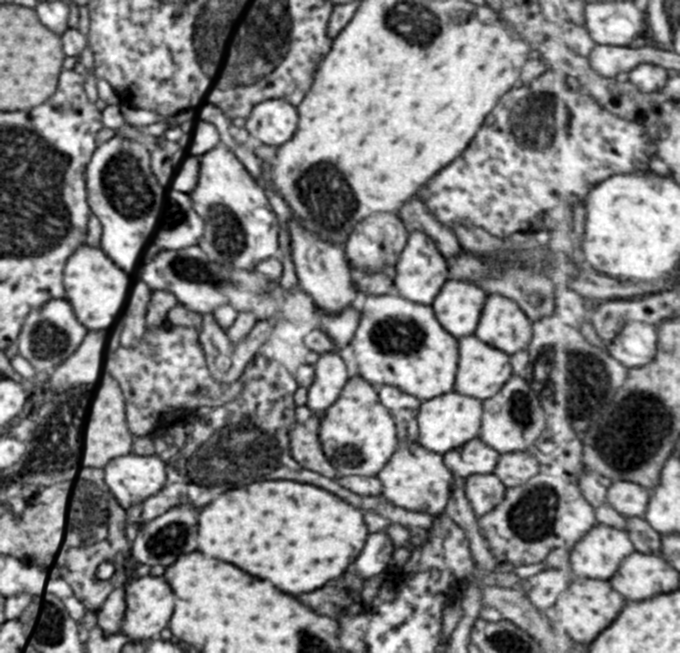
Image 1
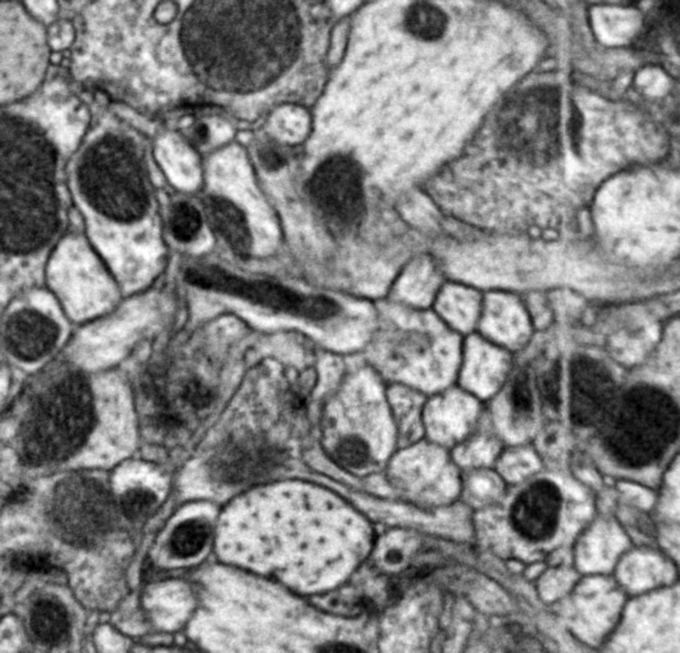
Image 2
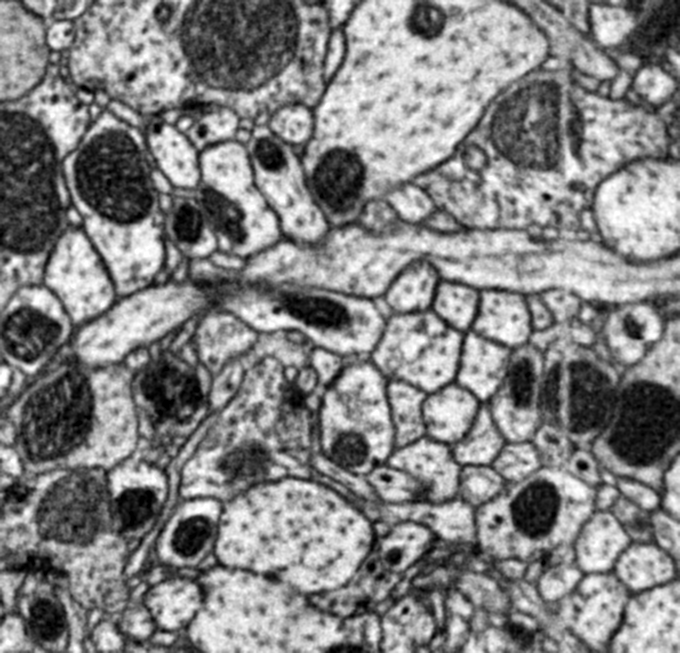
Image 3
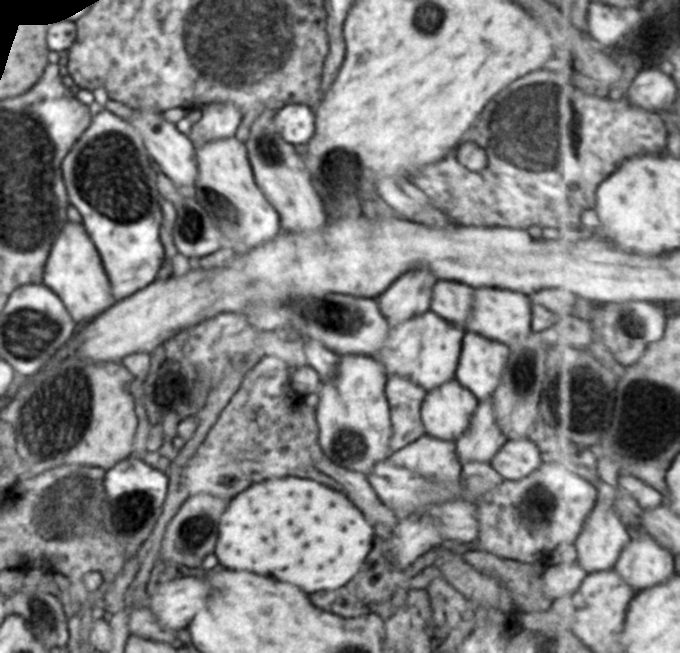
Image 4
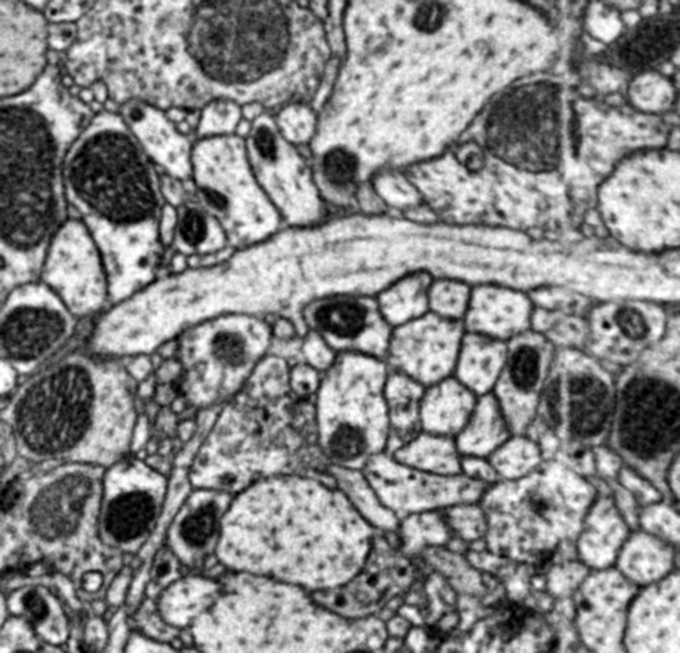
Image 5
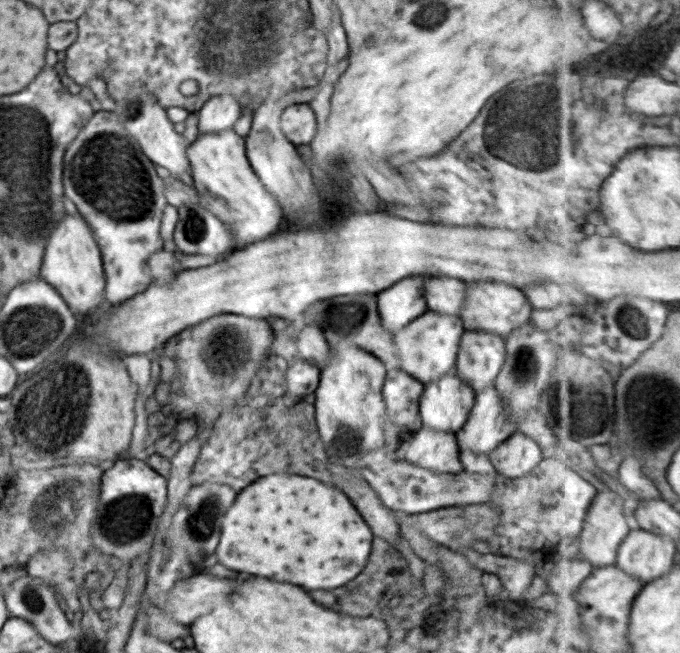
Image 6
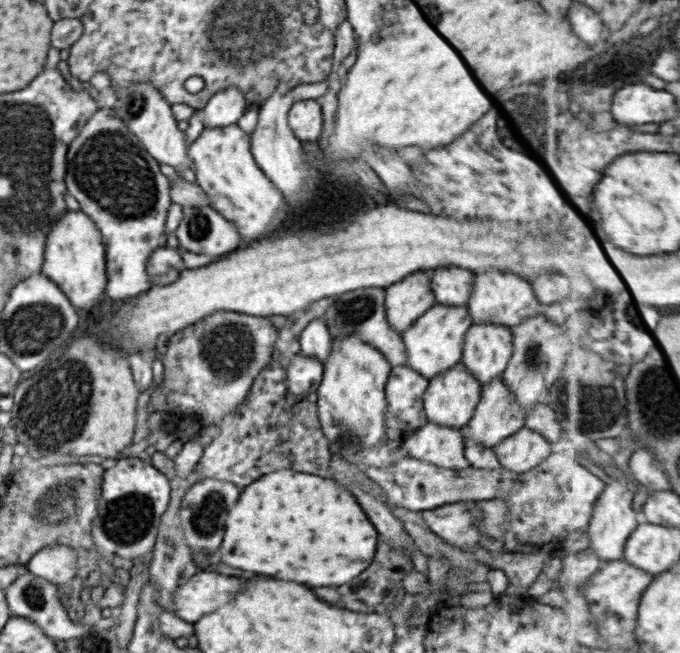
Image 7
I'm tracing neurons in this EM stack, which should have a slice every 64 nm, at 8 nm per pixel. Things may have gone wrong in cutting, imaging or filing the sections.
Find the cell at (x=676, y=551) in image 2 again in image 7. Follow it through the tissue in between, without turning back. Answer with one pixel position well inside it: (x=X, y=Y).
(x=664, y=507)

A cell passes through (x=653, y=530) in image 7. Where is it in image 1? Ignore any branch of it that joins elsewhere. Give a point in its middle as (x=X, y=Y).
(x=642, y=577)

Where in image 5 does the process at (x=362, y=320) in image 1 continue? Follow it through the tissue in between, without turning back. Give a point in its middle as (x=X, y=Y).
(x=426, y=350)

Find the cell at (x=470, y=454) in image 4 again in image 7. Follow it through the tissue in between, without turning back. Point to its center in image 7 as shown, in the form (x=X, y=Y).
(x=498, y=413)

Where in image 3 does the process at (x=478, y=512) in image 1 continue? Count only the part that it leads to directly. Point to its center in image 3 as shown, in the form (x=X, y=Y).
(x=478, y=485)

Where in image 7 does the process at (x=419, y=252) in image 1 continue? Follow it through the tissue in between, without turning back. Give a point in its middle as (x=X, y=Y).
(x=407, y=300)

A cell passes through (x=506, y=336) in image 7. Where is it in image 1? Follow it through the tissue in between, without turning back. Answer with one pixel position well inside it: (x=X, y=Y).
(x=481, y=371)

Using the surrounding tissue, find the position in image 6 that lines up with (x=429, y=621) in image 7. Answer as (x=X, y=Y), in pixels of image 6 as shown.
(x=424, y=624)

